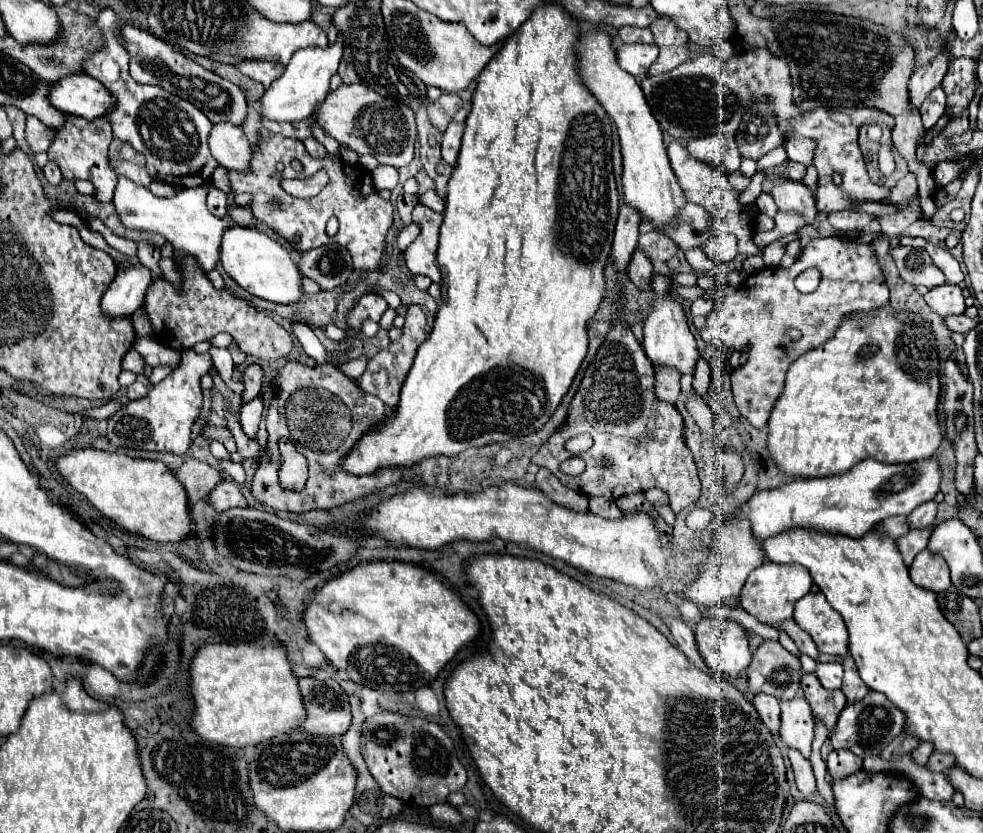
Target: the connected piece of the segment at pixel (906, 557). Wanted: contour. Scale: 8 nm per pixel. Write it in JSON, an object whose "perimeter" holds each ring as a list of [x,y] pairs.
{"perimeter":[[[931,523],[931,525],[923,527],[923,529],[909,529],[903,537],[897,539],[899,551],[901,551],[903,561],[905,561],[907,565],[911,565],[913,559],[915,559],[915,555],[927,547],[929,535],[931,535],[931,531],[935,529],[935,525],[937,525],[937,523]]]}

